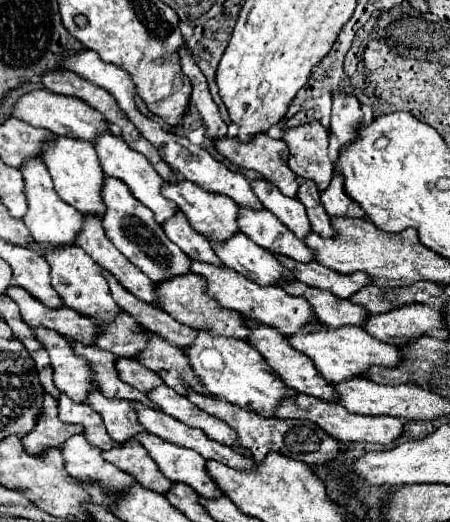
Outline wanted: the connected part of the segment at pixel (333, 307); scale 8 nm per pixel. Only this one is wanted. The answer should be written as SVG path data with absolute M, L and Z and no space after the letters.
M288 281L282 283L284 291L296 297L304 297L316 311L316 317L334 329L344 327L344 325L362 325L370 313L362 307L352 303L350 299L340 299L334 297L332 293L326 293L322 289L310 289L308 285L302 285L300 281Z

